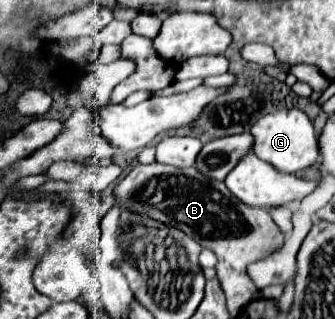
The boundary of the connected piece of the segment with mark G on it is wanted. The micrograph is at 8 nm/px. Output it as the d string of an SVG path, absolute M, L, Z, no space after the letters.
M282 108L282 110L276 110L274 114L266 114L250 128L250 134L254 138L252 152L258 158L270 162L278 172L292 174L296 170L312 166L318 158L316 132L314 132L312 122L308 120L308 116L302 110Z

